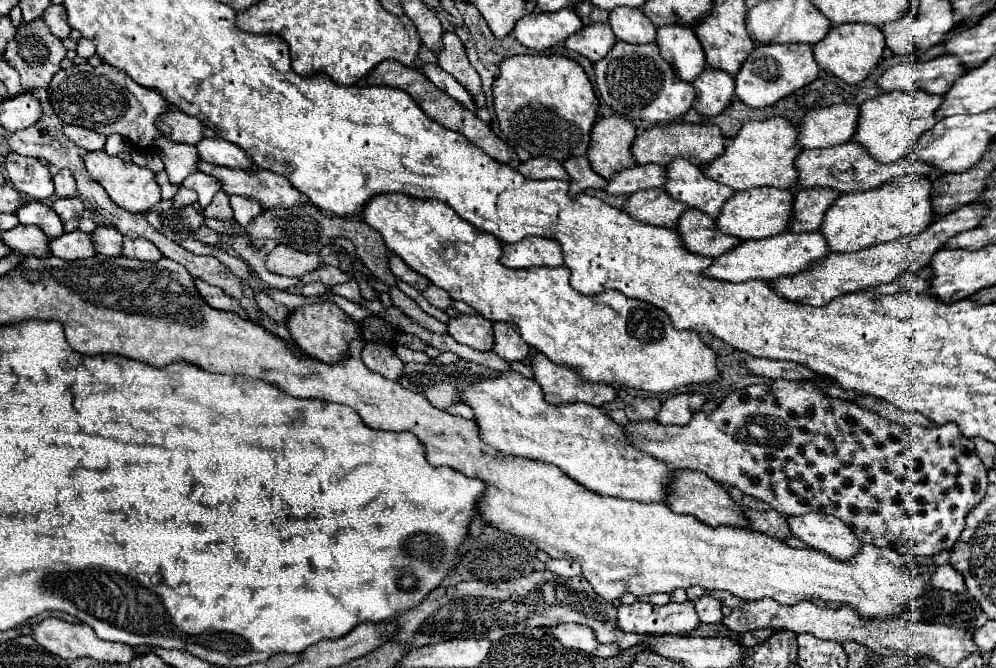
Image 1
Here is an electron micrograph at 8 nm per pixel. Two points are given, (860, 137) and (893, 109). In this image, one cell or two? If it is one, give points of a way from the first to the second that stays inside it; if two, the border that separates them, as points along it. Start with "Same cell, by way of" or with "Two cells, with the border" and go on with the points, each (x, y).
Same cell, by way of (878, 126)

